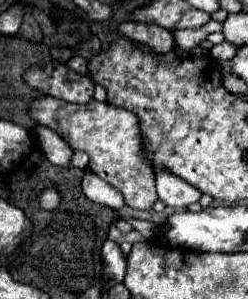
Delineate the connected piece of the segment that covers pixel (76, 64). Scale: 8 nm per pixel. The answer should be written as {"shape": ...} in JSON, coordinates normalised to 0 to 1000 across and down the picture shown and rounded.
{"shape":[[[306,187],[306,194],[274,201],[274,207],[266,207],[266,221],[274,221],[282,234],[298,234],[298,241],[331,247],[331,254],[363,254],[363,241],[355,241],[355,207],[347,207],[339,194],[323,194],[323,187]]]}

